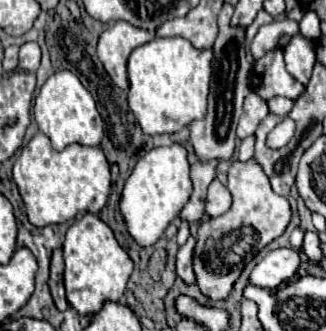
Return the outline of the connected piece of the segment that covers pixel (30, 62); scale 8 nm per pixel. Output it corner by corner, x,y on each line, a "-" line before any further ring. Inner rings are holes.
24,43
20,47
20,69
36,71
40,65
40,47
38,43

